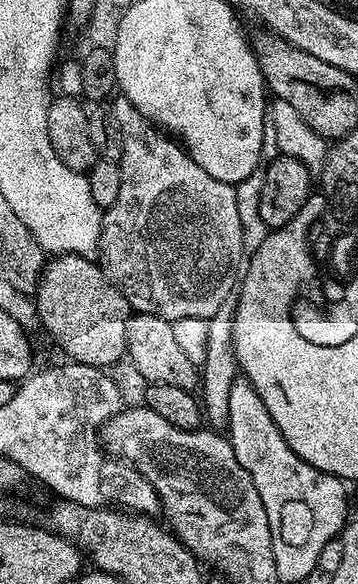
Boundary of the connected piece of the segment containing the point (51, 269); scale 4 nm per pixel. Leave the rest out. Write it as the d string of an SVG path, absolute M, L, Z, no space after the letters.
M62 253L53 256L44 266L40 275L40 283L36 286L34 304L39 324L64 348L65 358L71 359L78 365L98 365L109 367L115 361L124 361L127 351L128 319L134 310L128 303L127 297L114 283L93 258L79 257L73 253Z

